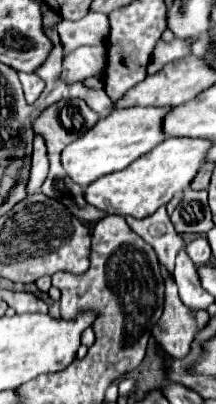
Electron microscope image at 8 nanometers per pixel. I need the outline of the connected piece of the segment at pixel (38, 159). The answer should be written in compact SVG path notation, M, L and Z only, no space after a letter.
M35 136L33 154L31 154L31 172L29 172L29 182L27 182L27 188L25 188L27 194L39 192L41 184L47 178L47 168L49 168L49 162L47 162L47 156L45 156L45 144L39 136Z

